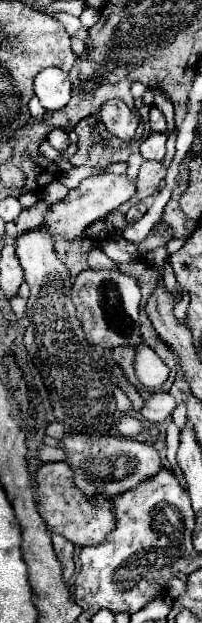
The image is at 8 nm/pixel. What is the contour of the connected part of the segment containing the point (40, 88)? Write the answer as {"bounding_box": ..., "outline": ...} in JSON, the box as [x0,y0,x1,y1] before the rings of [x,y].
{"bounding_box":[35,67,71,111],"outline":[[[55,67],[43,69],[35,77],[35,95],[47,111],[63,109],[71,97],[69,75]]]}

